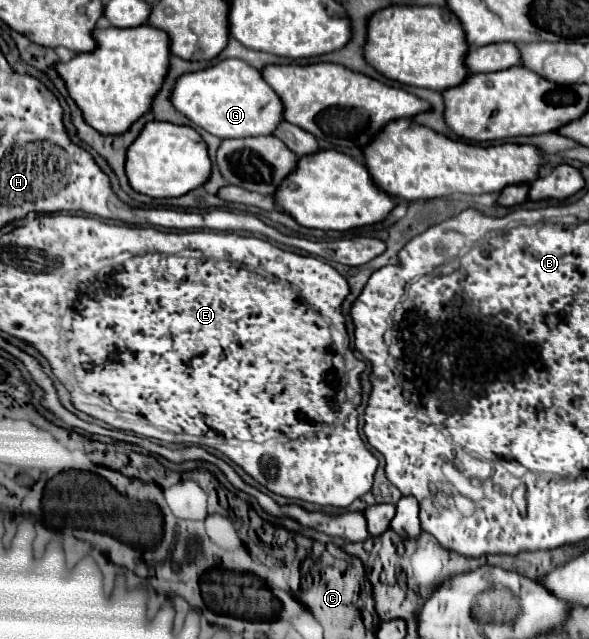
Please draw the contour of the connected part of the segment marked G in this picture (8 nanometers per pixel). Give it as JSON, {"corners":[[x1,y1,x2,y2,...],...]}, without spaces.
{"corners":[[226,59,210,69,182,75,176,81,172,103,192,123,220,139,272,135,284,121,284,105,276,91,264,81,260,69,242,59]]}

